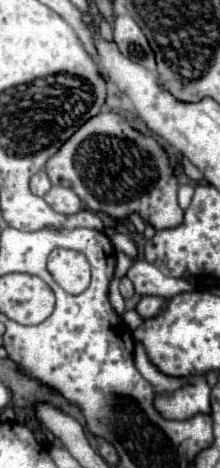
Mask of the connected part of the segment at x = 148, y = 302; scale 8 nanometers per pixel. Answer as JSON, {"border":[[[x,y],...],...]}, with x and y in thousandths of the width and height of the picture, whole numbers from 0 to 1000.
{"border":[[[641,635],[641,643],[623,647],[614,665],[623,665],[623,673],[641,682],[677,682],[695,673],[723,673],[750,652],[759,652],[759,643],[732,639],[732,635]]]}

